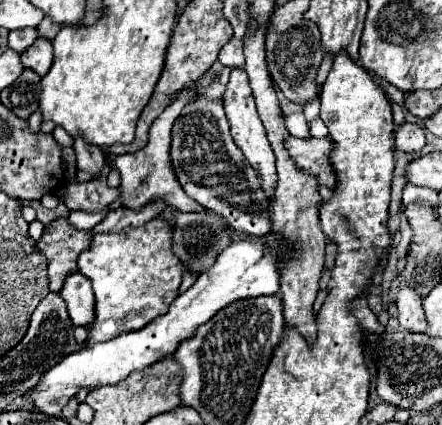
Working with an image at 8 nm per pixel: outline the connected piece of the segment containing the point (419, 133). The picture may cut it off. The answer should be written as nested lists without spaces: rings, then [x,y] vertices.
[[[403,123],[393,133],[395,151],[419,153],[425,147],[425,131],[415,123]]]

